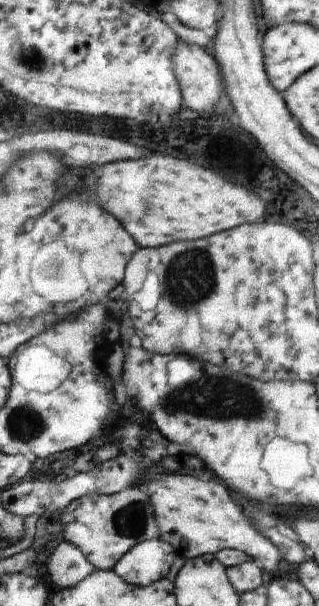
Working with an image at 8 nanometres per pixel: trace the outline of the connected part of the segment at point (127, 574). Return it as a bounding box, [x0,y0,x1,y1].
[113,537,175,586]

